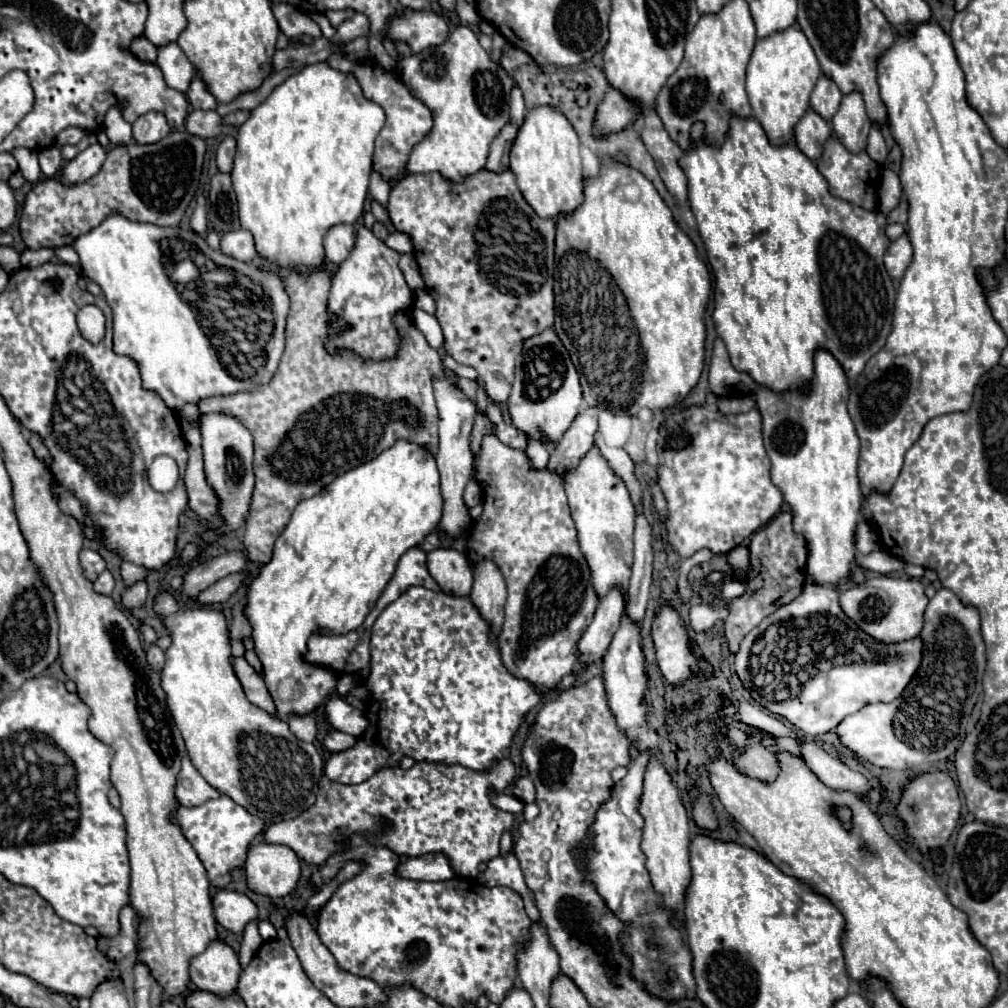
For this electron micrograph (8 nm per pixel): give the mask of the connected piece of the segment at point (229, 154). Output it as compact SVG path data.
M228 135L228 137L220 143L220 147L218 147L218 151L216 151L218 171L222 171L222 173L230 173L230 171L232 171L234 153L236 153L236 139Z

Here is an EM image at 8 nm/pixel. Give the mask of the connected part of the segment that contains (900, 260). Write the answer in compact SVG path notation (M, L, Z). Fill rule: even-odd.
M902 235L900 239L890 243L888 253L884 255L884 265L886 265L888 275L892 279L902 279L906 267L910 265L910 259L912 259L912 247L910 247L908 237Z

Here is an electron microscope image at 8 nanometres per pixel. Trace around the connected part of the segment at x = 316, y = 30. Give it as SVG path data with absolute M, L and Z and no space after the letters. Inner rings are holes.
M272 3L272 11L274 17L278 21L280 31L286 37L298 37L302 33L310 35L310 37L320 37L320 27L302 11L298 11L296 7L288 5L288 3Z

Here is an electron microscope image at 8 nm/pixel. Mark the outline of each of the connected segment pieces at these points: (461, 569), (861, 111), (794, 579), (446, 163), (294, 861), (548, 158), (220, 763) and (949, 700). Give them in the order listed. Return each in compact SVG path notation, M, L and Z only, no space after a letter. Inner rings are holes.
M440 547L426 555L426 565L436 583L450 595L468 595L472 587L472 567L466 555Z
M858 91L844 95L840 109L832 117L832 129L842 145L852 153L860 153L862 149L866 149L870 127L872 123L866 115L862 95Z
M784 511L774 517L766 527L756 531L750 541L750 571L744 579L746 593L732 601L730 613L726 617L726 641L730 653L738 653L738 645L744 635L754 629L764 617L776 611L780 605L796 599L804 587L804 565L808 559L808 549L804 537L792 529L792 513Z
M456 27L444 45L428 47L418 55L402 59L398 63L402 83L432 111L434 123L426 139L412 147L406 173L440 171L450 181L462 181L466 175L480 171L492 139L510 119L508 95L514 79L508 73L530 61L532 57L526 51L510 47L502 57L502 65L494 63L470 27Z
M256 843L246 859L246 883L254 893L270 899L286 897L298 883L300 861L286 845Z
M540 105L540 107L532 107L526 115L524 115L524 123L514 139L512 151L510 151L510 171L516 175L518 179L518 189L522 191L524 199L530 203L530 207L540 215L540 217L558 217L560 213L570 213L574 211L582 199L582 183L584 183L584 175L582 175L582 159L578 153L578 135L572 127L572 123L556 109L550 105Z
M160 587L154 597L154 613L162 619L164 629L172 637L172 645L166 649L166 663L160 675L162 689L166 691L166 703L170 707L172 719L184 737L188 757L200 775L214 789L230 795L234 803L246 807L246 811L258 815L266 823L298 817L308 807L312 807L316 801L324 761L318 749L312 743L296 739L282 719L270 717L266 711L258 709L246 699L232 667L228 621L224 613L206 605L184 607L176 595L164 587Z
M938 589L924 611L922 663L906 691L894 703L872 703L838 725L840 741L860 759L892 771L948 759L964 739L968 717L976 705L976 681L986 669L986 645L980 635L980 615L966 607L950 589ZM898 721L898 737L894 733Z

